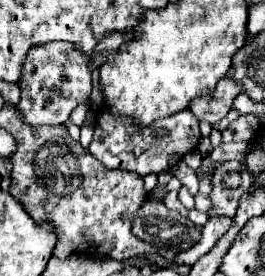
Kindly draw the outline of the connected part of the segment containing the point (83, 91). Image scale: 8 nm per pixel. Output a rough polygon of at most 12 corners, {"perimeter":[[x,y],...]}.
{"perimeter":[[70,42],[26,58],[24,122],[58,126],[92,92],[90,56]]}

